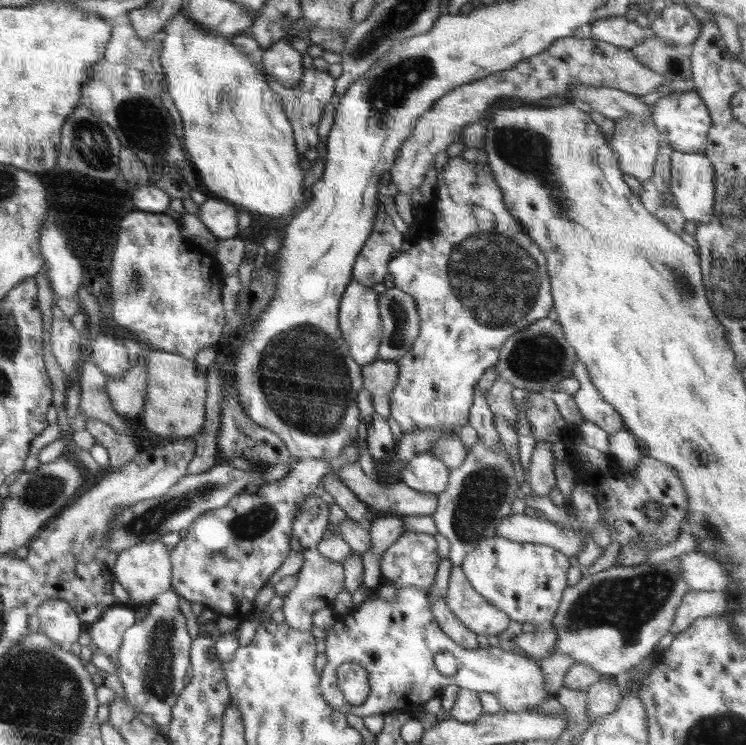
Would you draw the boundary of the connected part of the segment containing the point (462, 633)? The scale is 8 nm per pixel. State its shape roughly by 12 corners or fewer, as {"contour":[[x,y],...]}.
{"contour":[[445,596],[430,601],[440,630],[456,644],[480,648],[476,634],[446,606]]}

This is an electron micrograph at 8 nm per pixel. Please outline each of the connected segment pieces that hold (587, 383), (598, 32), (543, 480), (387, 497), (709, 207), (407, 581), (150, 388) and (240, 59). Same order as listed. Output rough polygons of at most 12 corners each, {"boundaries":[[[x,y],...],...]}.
{"boundaries":[[[574,363],[573,394],[584,421],[608,434],[625,430],[620,414],[592,385],[584,363]],[[625,17],[595,20],[590,38],[630,50],[647,38],[642,28]],[[553,439],[533,447],[530,496],[549,496],[556,486]],[[359,460],[339,480],[376,515],[431,515],[437,496],[380,484]],[[673,152],[670,190],[687,221],[713,219],[715,168]],[[405,532],[380,555],[382,583],[434,585],[434,535]],[[145,350],[140,420],[164,438],[199,435],[207,376],[194,362]],[[183,9],[160,62],[205,187],[270,224],[304,202],[283,100]]]}

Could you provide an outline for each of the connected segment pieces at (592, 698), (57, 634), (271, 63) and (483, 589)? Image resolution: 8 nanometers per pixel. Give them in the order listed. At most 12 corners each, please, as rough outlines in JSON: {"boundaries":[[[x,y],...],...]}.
{"boundaries":[[[601,678],[587,690],[590,722],[621,701],[618,685]],[[45,600],[35,614],[42,634],[64,648],[82,634],[66,601]],[[286,40],[263,49],[262,66],[286,88],[303,75],[303,55]],[[496,535],[461,567],[512,621],[544,627],[569,556]]]}

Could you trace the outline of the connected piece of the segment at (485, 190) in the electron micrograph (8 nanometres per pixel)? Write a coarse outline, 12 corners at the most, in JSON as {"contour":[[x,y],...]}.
{"contour":[[450,158],[388,263],[420,330],[404,433],[466,425],[509,336],[553,307],[492,169]]}

